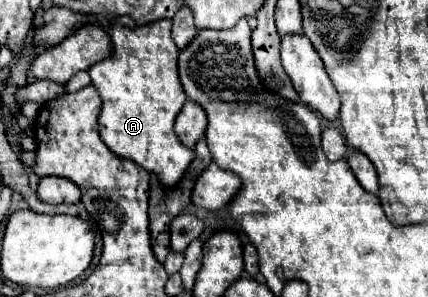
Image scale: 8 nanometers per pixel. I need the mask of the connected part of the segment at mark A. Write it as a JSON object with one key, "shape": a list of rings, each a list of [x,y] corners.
{"shape":[[[157,20],[145,26],[121,26],[117,22],[111,22],[107,34],[111,38],[111,54],[87,70],[91,76],[91,84],[97,88],[103,100],[99,114],[101,138],[117,156],[129,158],[145,170],[155,172],[163,186],[175,186],[187,170],[189,162],[195,158],[195,154],[193,150],[185,148],[173,132],[175,118],[181,112],[187,98],[181,90],[181,82],[177,76],[179,50],[171,38],[171,20]]]}

